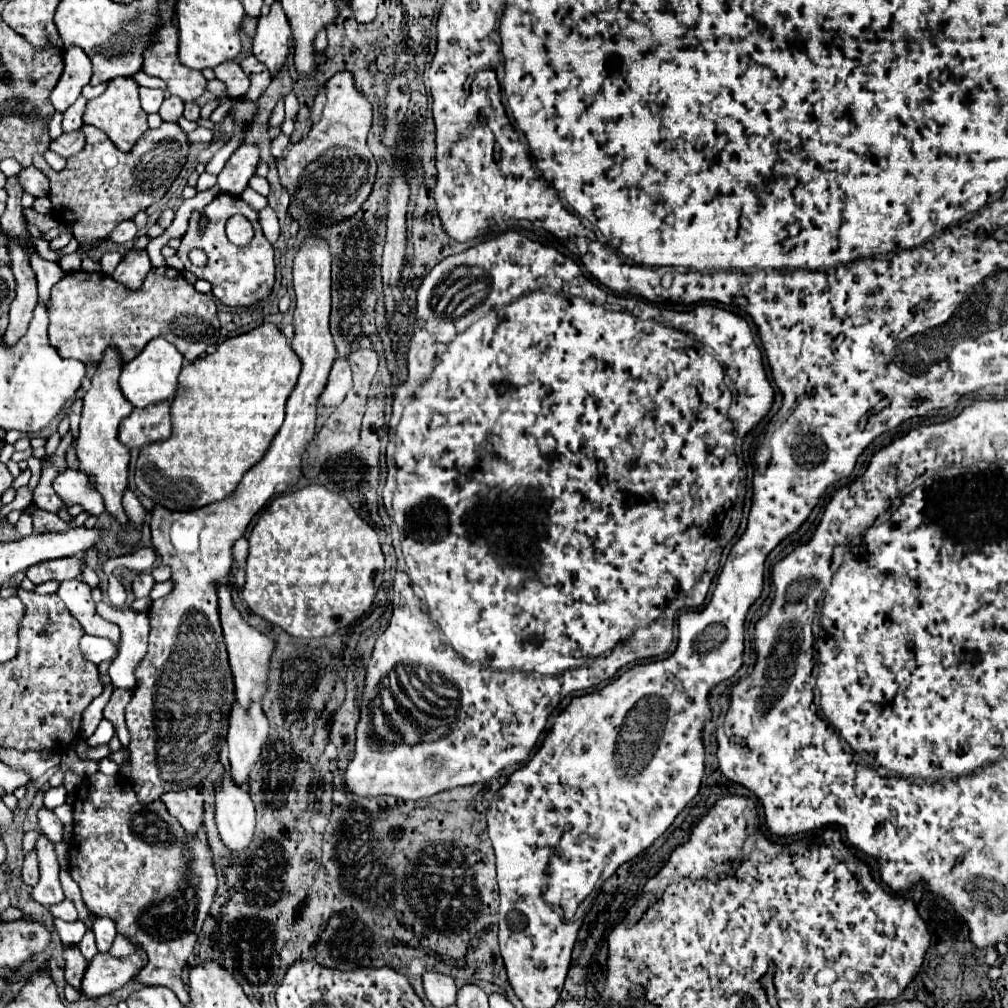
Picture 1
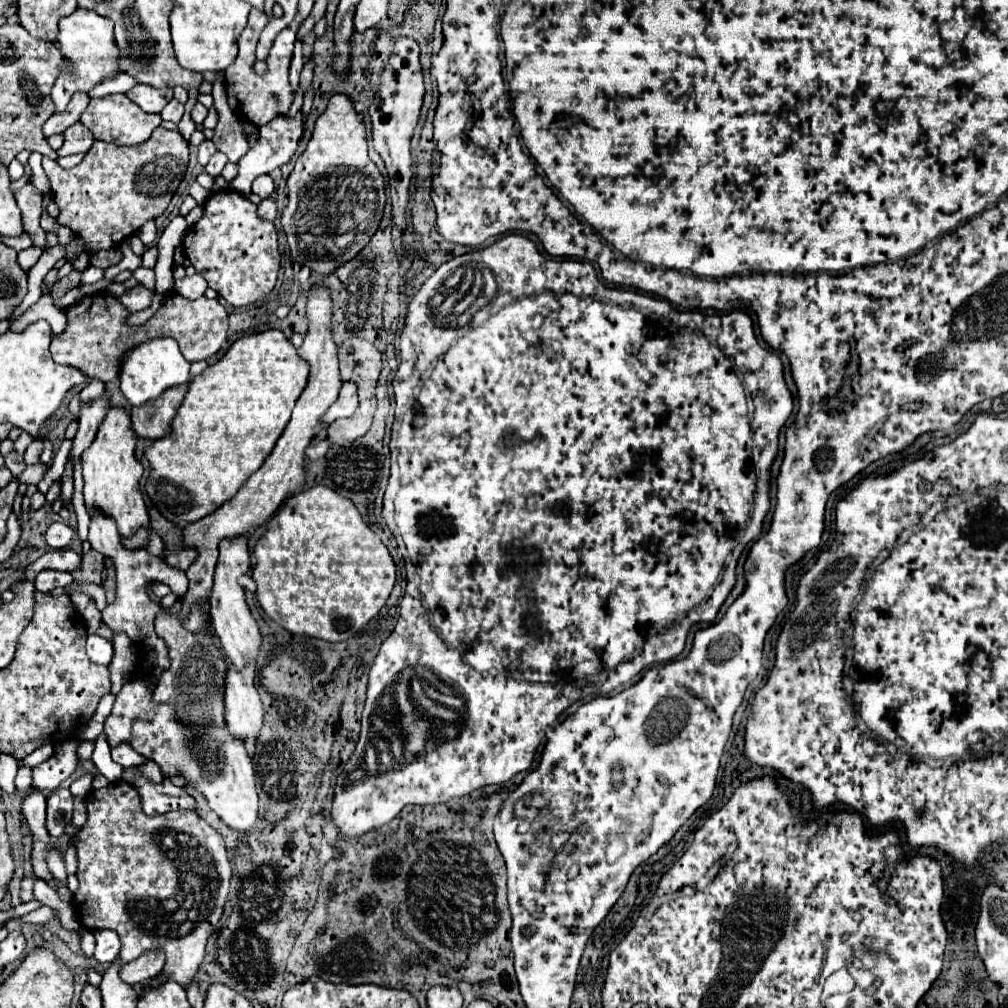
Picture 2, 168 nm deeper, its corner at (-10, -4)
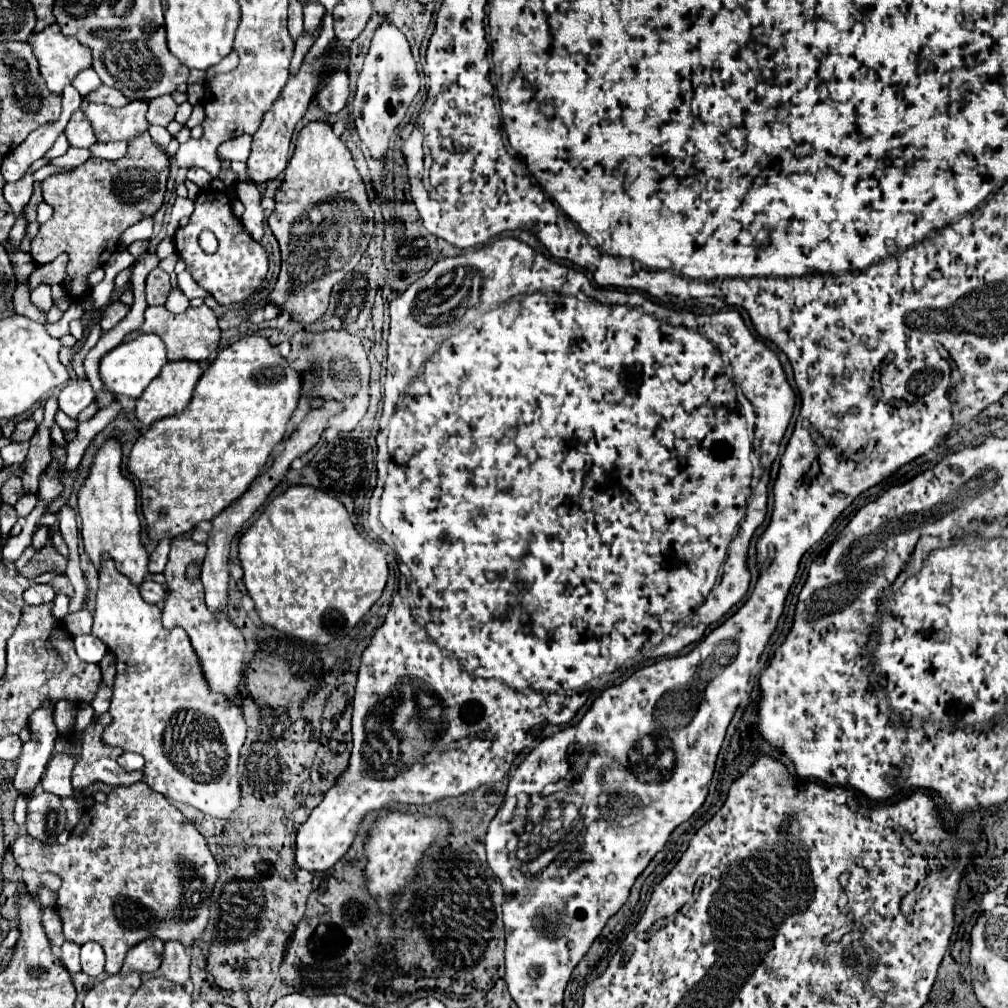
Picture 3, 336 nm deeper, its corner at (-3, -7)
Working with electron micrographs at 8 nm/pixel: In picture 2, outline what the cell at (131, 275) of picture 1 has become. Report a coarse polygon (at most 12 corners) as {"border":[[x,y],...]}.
{"border":[[137,285],[119,297],[129,313],[149,307],[153,295]]}

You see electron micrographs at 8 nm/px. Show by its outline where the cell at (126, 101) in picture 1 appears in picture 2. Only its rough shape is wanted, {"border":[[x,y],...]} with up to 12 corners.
{"border":[[125,95],[91,99],[81,121],[99,141],[139,145],[161,125]]}

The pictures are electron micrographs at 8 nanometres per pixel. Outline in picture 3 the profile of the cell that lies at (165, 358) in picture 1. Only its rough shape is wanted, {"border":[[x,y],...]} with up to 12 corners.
{"border":[[156,334],[122,342],[100,360],[112,394],[140,398],[168,364]]}

